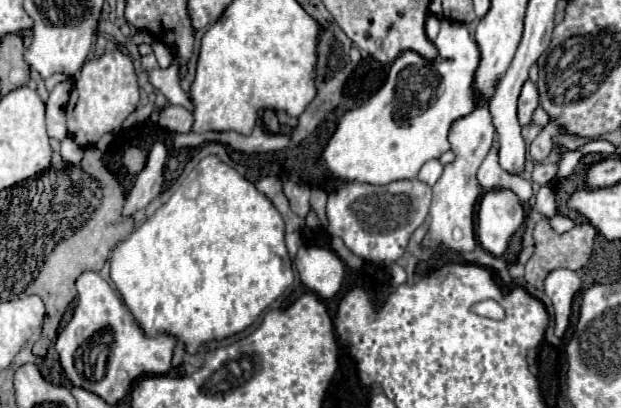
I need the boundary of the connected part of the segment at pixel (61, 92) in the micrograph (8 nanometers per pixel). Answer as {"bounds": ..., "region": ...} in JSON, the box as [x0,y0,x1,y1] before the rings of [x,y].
{"bounds":[45,79,71,141],"region":[[[71,79],[59,83],[51,95],[49,95],[49,101],[45,105],[47,109],[47,133],[53,137],[53,139],[59,139],[63,141],[67,137],[67,127],[65,127],[65,105],[67,105],[67,99],[69,99],[71,91]]]}

